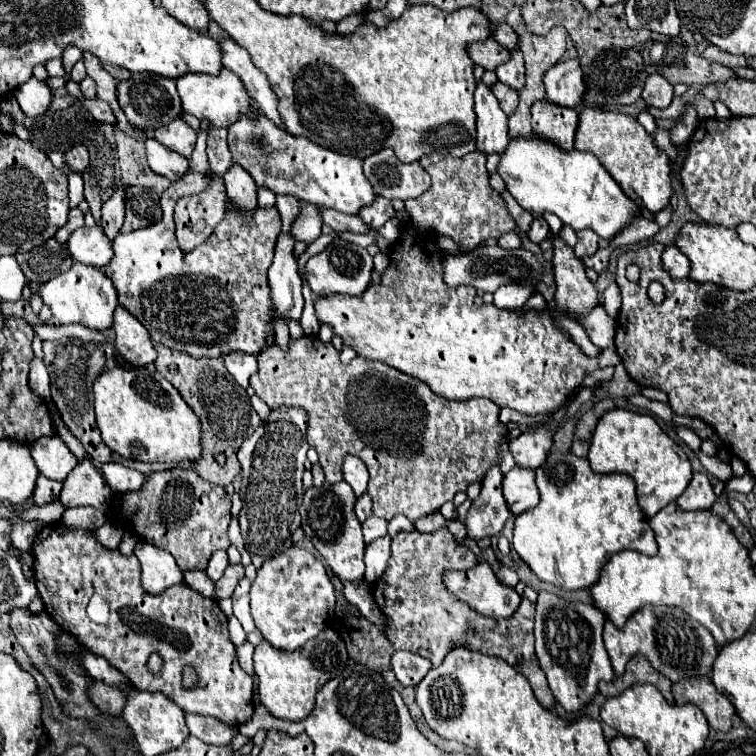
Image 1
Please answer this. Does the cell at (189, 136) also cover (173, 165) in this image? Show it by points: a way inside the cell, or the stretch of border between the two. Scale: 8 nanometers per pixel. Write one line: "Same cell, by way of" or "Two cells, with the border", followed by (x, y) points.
Two cells, with the border (150, 134), (159, 143), (180, 153), (184, 158), (188, 158)

